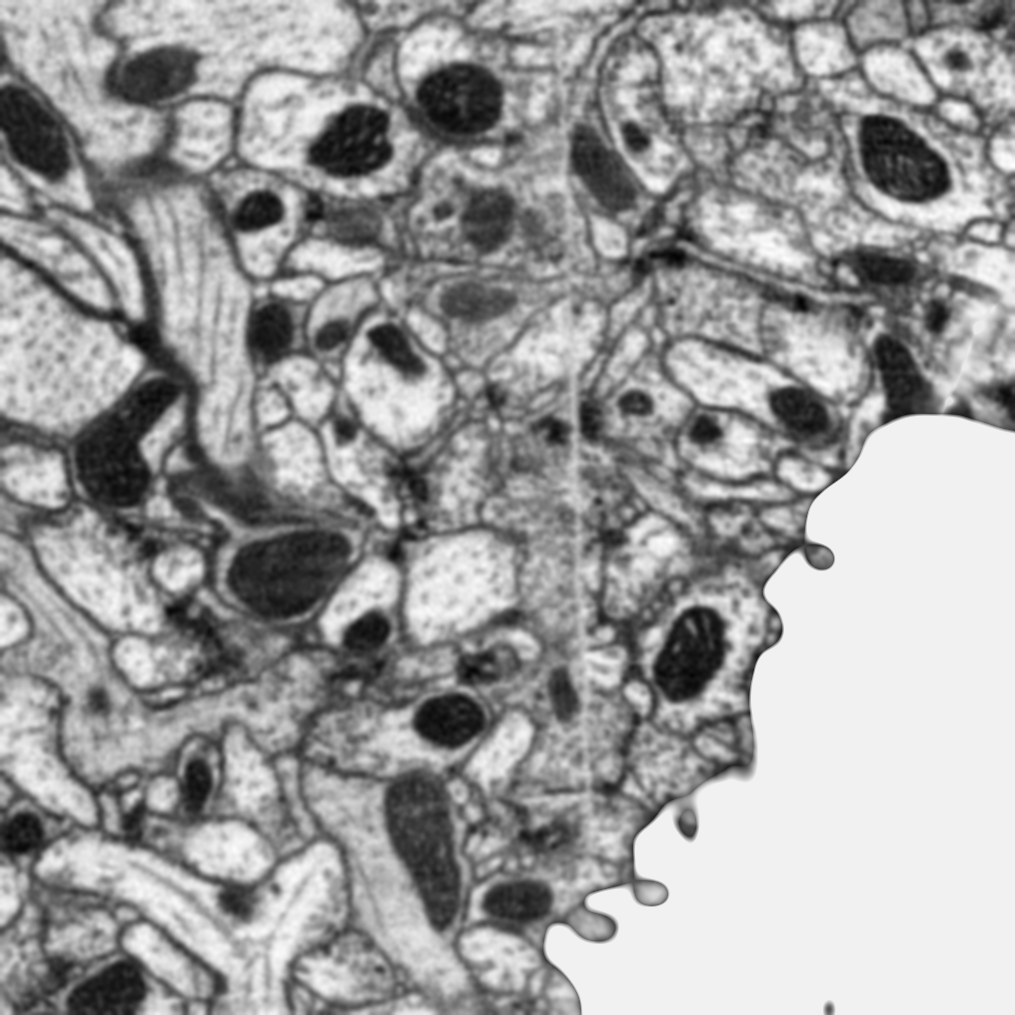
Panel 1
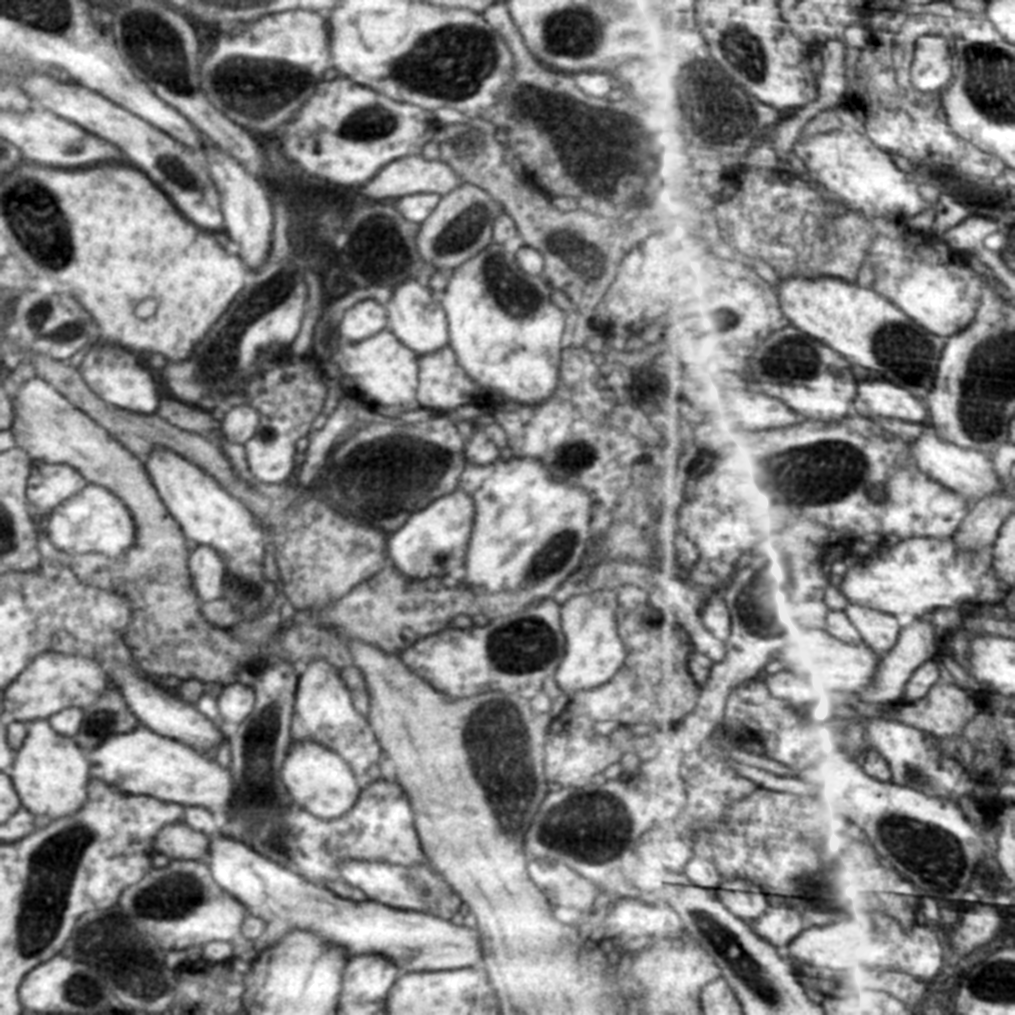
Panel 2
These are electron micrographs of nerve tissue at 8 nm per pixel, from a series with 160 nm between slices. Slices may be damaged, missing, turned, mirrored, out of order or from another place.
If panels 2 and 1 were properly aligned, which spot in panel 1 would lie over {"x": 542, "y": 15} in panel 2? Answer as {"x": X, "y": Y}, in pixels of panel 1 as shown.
{"x": 424, "y": 92}

